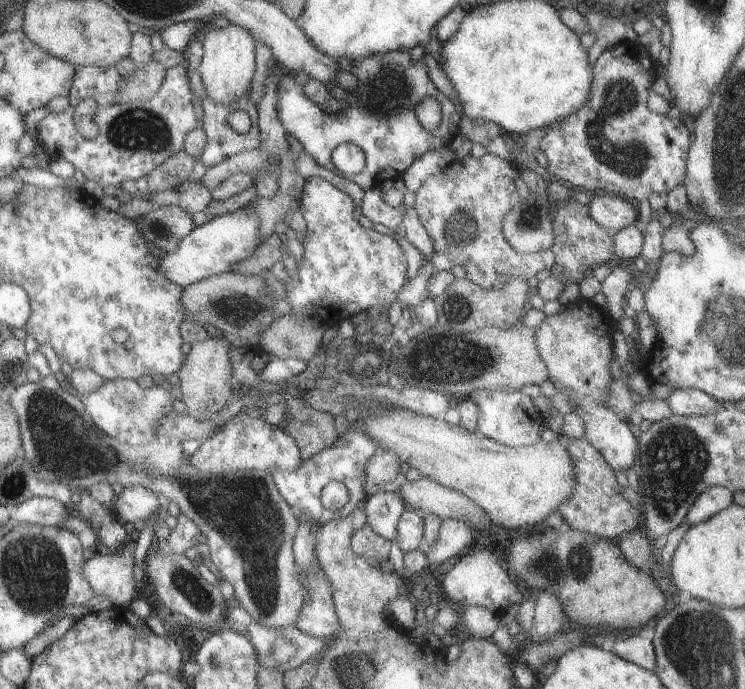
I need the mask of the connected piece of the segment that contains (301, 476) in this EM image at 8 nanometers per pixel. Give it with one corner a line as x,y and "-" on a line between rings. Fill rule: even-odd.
350,428
350,430
346,430
344,434
338,437
333,446
320,450
320,452
304,461
301,466
298,466
296,470
282,472
282,470
274,468
270,474
278,492
280,492
280,496
293,509
297,518
302,516
306,520
314,520
318,524
324,524
333,519
348,517
354,512
356,504
365,499
368,482
365,480
364,470
366,470
366,464
368,464
377,449
378,442
374,438
370,438
368,434
364,434
364,432
356,430
356,428
-
332,481
344,484
350,495
350,500
346,502
346,505
340,510
334,510
334,512
325,509
321,504
321,492

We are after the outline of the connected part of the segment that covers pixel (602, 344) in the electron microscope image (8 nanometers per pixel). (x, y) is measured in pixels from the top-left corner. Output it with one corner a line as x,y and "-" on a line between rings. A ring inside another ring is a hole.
579,297
575,302
568,303
562,312
548,316
546,320
534,330
534,344
540,360
546,364
548,370
548,380
554,384
557,392
562,392
564,396
570,398
574,404
573,413
580,416
584,422
584,436
589,444
592,444
600,455
614,471
628,470
634,468
634,460
637,457
638,440
637,432
630,421
624,420
616,415
616,412
606,404
608,396
608,386
614,379
611,377
611,360
615,358
614,322
609,312
601,306
594,304
592,299

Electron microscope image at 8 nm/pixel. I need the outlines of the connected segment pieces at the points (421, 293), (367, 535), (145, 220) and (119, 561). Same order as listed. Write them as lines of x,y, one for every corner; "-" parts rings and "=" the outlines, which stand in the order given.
425,259
418,274
411,280
408,280
405,286
398,292
398,297
387,311
387,313
390,314
387,320
390,320
393,326
401,324
402,310
404,310
406,306
412,307
429,298
428,278
435,272
437,271
433,268
432,262
=
367,523
350,536
351,550
376,568
379,568
382,560
389,558
391,543
376,534
=
156,206
137,221
137,226
145,241
168,252
195,228
191,215
179,206
=
101,550
84,562
80,572
93,592
106,596
113,606
129,607
139,594
134,566
135,556
128,550

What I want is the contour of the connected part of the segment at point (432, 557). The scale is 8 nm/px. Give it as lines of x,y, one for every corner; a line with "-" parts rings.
454,518
444,519
438,537
430,544
430,548
424,554
428,568
439,573
440,565
470,548
474,544
475,538
476,535
472,534
472,528
466,522
460,522

